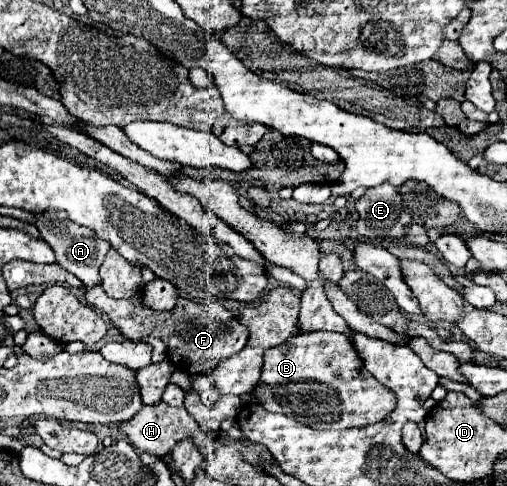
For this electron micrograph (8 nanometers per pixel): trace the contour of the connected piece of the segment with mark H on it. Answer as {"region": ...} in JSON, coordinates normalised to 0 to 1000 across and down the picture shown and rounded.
{"region":[[[316,827],[316,831],[308,831],[308,835],[284,835],[256,868],[233,872],[233,881],[252,897],[256,914],[268,918],[272,930],[296,930],[296,934],[308,934],[312,942],[323,938],[323,934],[335,934],[339,922],[343,922],[355,905],[363,905],[363,901],[371,901],[371,897],[379,897],[391,918],[398,918],[398,909],[406,905],[406,893],[394,885],[391,868],[387,868],[379,856],[371,856],[367,840],[327,835],[323,827]]]}

